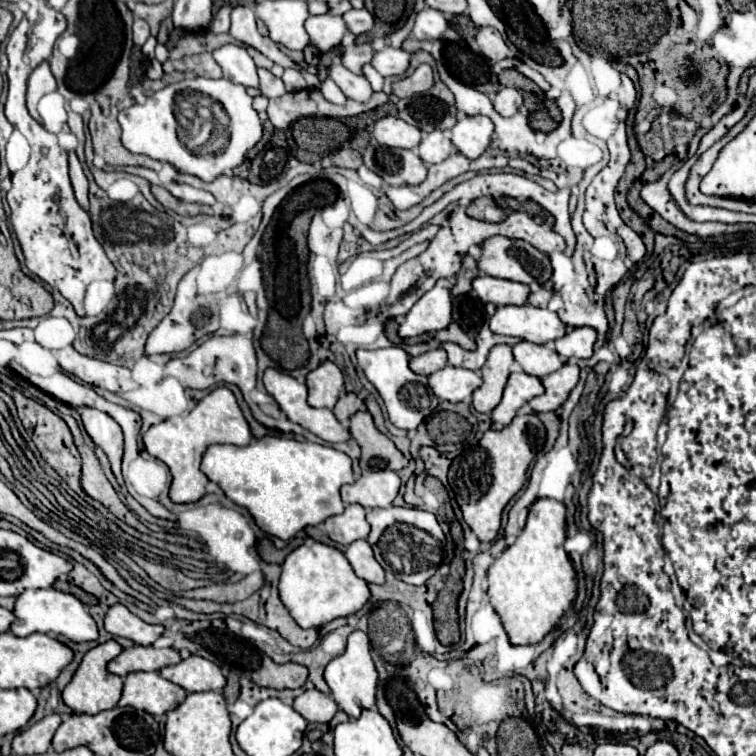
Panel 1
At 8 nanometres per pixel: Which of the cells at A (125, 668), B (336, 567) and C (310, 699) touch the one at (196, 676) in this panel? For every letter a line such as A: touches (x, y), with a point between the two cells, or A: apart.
A: touches (170, 665)
B: apart
C: apart

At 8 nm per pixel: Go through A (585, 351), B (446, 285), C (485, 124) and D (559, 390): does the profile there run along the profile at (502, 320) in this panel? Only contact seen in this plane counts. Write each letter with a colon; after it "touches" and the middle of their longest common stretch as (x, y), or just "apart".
A: touches (562, 335)
B: apart
C: apart
D: apart

